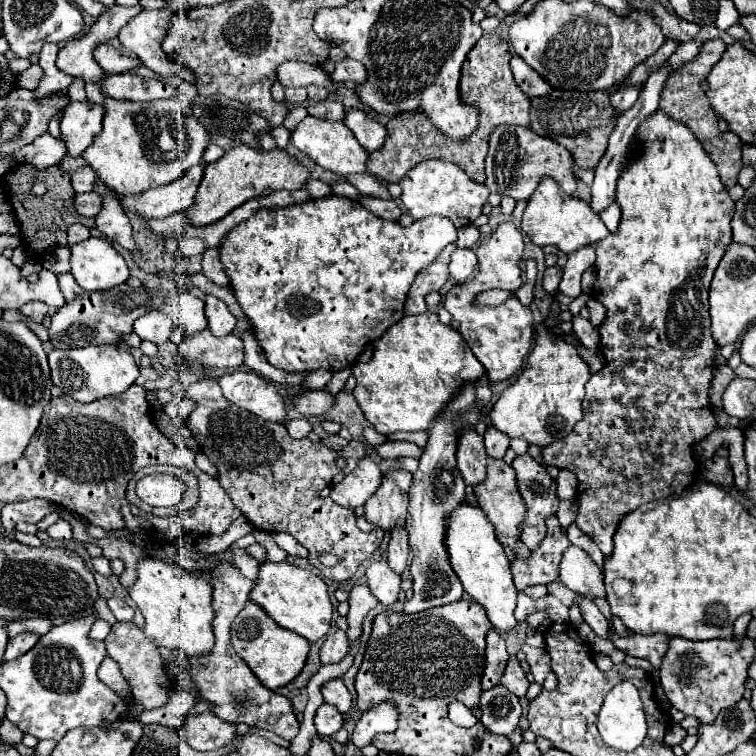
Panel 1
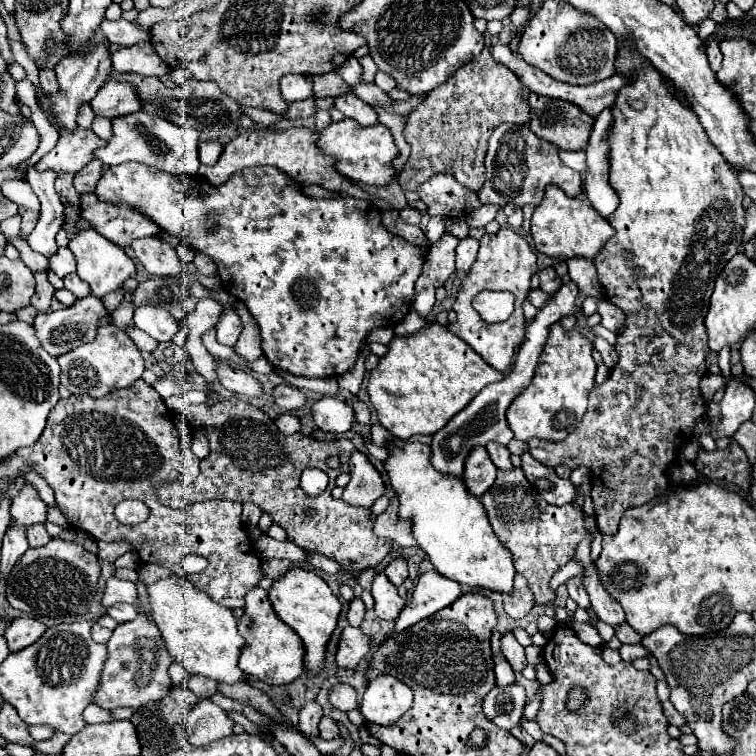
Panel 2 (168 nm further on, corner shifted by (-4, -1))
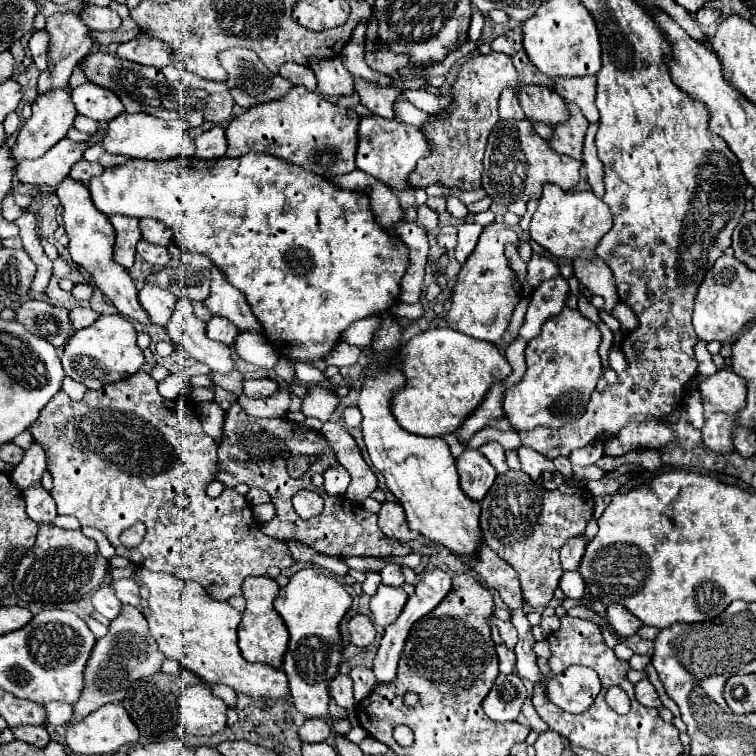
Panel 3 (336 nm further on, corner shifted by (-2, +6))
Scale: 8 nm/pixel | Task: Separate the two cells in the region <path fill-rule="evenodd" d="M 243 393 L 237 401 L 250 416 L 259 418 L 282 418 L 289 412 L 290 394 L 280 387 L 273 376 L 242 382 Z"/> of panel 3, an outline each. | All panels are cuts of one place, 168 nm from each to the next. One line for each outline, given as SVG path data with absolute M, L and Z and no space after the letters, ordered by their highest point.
M271 375L256 380L245 378L242 384L244 396L254 399L269 398L281 389L279 382Z
M285 389L269 396L269 398L254 399L237 394L237 401L250 416L259 418L282 418L289 412L290 394Z

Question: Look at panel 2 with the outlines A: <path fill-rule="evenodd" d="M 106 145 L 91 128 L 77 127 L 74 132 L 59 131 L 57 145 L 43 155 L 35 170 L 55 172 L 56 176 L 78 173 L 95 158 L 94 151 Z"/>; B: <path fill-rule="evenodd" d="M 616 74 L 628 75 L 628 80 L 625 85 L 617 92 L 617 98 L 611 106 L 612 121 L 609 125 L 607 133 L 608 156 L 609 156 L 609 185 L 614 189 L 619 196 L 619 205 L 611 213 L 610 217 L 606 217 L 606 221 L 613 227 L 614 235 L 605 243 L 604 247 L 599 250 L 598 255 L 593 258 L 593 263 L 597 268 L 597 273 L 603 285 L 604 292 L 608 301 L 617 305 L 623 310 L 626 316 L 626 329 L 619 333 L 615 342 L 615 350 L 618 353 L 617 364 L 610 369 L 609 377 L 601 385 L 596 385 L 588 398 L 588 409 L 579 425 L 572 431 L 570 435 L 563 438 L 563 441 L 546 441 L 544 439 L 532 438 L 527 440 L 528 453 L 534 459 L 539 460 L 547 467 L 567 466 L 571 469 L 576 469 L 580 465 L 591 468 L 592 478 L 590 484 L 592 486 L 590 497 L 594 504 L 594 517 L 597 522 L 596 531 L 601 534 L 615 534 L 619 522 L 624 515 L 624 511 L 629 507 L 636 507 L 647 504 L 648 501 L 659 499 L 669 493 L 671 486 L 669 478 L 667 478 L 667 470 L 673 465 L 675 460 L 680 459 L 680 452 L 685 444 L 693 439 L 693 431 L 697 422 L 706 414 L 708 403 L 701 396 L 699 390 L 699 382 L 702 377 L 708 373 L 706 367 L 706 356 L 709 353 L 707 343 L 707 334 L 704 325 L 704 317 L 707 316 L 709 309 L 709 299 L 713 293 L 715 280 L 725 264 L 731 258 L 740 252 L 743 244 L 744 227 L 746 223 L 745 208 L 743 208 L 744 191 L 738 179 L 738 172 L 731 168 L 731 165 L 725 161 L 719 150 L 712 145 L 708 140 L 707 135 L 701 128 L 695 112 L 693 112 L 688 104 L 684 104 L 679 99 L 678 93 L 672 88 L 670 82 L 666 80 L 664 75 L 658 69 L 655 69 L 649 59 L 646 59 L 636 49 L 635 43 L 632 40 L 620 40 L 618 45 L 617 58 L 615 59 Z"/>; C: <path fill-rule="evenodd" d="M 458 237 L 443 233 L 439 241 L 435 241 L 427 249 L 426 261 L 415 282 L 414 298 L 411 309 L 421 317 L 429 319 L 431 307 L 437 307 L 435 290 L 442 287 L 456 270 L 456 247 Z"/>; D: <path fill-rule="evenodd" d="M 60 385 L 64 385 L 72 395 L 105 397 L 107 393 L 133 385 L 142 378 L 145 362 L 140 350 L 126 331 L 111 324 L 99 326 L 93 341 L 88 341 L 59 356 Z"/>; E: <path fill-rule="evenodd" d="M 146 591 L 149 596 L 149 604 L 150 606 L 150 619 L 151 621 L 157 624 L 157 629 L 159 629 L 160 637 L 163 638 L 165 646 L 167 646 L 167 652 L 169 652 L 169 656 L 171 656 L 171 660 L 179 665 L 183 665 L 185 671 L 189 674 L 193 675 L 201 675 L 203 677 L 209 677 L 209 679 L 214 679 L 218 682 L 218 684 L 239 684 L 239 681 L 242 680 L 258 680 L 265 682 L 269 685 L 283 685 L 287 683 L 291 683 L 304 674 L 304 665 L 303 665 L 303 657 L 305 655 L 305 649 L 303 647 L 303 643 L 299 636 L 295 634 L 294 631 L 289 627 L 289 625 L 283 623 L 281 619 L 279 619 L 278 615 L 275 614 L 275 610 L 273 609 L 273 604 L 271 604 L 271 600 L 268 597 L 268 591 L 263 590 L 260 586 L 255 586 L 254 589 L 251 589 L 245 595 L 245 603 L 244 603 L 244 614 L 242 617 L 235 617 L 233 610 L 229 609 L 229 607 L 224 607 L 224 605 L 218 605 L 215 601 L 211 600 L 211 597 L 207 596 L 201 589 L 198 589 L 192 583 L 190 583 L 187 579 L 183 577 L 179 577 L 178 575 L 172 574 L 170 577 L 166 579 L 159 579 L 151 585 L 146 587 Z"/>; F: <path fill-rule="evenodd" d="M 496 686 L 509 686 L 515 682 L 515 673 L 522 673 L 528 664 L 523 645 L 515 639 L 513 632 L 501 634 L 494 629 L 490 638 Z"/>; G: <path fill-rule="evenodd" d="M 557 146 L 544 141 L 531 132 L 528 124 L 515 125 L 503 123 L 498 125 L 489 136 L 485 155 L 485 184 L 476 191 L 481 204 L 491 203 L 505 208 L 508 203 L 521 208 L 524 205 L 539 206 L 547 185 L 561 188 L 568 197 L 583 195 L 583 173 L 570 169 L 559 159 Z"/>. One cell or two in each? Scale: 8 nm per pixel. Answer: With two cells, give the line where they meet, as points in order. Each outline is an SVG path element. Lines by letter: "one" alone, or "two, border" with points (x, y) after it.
A: one
B: one
C: one
D: one
E: two, border (238, 618), (237, 629), (243, 638), (243, 646), (238, 656), (237, 665), (249, 678)
F: two, border (502, 634), (500, 638), (500, 651), (514, 673)
G: one

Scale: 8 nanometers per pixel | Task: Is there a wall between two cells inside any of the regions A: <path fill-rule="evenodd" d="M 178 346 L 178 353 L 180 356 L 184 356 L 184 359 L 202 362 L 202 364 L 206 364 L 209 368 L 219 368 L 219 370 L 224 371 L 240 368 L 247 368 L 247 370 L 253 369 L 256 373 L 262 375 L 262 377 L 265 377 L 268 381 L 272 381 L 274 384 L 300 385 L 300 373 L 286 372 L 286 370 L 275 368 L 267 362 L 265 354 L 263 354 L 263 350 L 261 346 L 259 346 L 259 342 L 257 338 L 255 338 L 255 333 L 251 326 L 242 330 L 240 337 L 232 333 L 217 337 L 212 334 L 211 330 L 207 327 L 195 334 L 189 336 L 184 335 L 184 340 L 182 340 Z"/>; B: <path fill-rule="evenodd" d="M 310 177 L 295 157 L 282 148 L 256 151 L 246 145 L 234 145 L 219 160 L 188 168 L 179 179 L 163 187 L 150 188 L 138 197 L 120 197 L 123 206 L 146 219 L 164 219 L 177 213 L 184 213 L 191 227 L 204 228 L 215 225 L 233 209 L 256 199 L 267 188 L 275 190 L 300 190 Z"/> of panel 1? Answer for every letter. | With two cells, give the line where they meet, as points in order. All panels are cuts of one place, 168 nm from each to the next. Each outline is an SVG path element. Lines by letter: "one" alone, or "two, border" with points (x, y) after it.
A: two, border (240, 337), (243, 348), (243, 367)
B: two, border (206, 164), (193, 201), (184, 212)

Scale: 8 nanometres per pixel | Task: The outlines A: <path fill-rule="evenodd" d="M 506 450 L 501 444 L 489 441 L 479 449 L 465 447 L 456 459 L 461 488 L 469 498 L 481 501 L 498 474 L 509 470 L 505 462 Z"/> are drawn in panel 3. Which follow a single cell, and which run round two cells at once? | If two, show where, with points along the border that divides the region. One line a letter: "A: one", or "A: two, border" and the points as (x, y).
A: two, border (479, 449), (489, 462), (497, 475)

